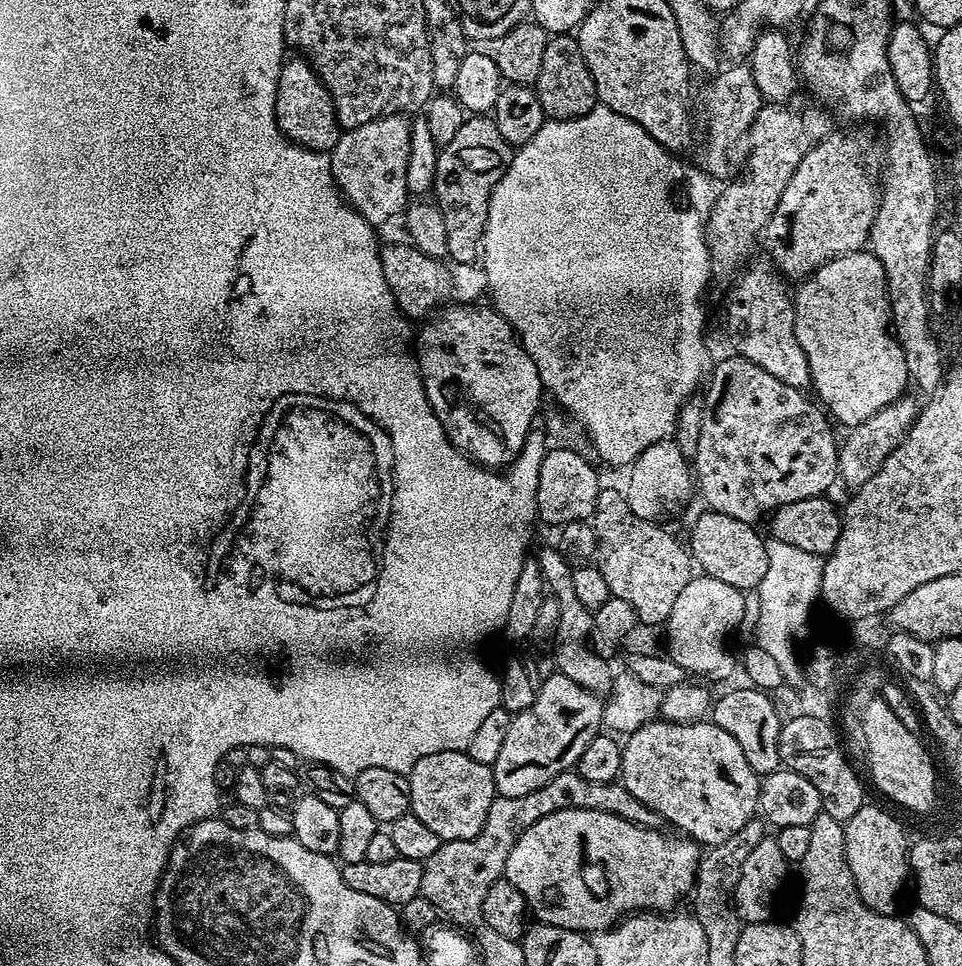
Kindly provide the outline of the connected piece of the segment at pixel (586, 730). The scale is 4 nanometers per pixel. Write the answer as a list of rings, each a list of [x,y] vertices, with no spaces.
[[[559,670],[553,671],[536,689],[534,702],[526,710],[515,713],[506,733],[506,742],[498,758],[490,766],[497,796],[522,798],[550,778],[575,769],[582,758],[582,750],[601,731],[605,701],[597,693],[570,682]]]

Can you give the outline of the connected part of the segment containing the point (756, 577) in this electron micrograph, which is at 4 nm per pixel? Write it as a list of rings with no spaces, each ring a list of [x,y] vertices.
[[[704,510],[694,522],[688,549],[695,565],[710,577],[750,592],[761,584],[768,569],[768,552],[764,538],[753,529],[749,521],[731,518],[730,515]]]

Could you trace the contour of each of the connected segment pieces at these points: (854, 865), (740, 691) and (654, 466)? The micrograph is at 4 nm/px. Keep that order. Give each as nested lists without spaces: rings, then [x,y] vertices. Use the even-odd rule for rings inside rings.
[[[865,806],[844,824],[846,834],[846,858],[850,866],[850,874],[854,874],[854,882],[862,902],[875,912],[887,916],[897,911],[896,903],[900,900],[900,891],[909,879],[908,849],[909,837],[904,837],[904,828],[888,812],[880,808]]]
[[[753,686],[746,688],[732,688],[729,692],[724,692],[720,697],[715,697],[710,709],[711,723],[716,724],[742,750],[742,755],[746,757],[746,762],[750,762],[750,770],[754,770],[757,776],[763,778],[769,776],[771,772],[780,769],[780,755],[778,754],[778,734],[782,723],[782,715],[776,709],[776,704],[771,700],[767,691]]]
[[[662,440],[646,450],[629,467],[630,480],[624,486],[627,504],[636,517],[657,523],[662,517],[678,511],[694,494],[694,476],[687,455],[673,443]]]

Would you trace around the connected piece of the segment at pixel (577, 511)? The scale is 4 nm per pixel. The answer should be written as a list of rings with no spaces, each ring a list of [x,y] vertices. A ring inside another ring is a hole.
[[[552,446],[549,452],[547,449],[540,456],[536,515],[541,525],[559,526],[579,520],[591,521],[595,517],[602,481],[591,464],[580,453],[568,447]]]

